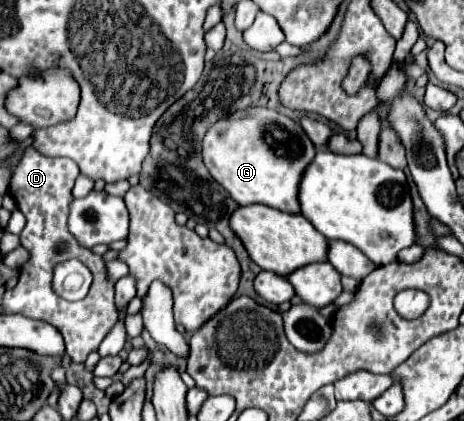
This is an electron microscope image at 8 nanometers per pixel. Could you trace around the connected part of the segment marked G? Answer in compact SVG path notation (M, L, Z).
M259 106L241 108L219 118L203 138L203 164L239 206L265 204L289 214L299 212L297 182L313 154L313 142L295 120Z

